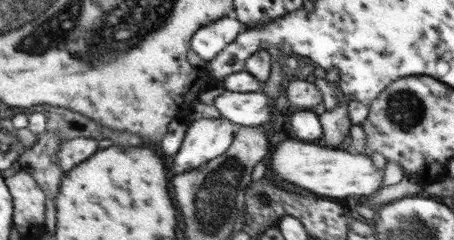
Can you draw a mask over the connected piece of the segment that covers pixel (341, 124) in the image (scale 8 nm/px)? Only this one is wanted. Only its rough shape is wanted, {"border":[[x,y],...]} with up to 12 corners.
{"border":[[345,102],[318,121],[325,147],[340,148],[352,125]]}

